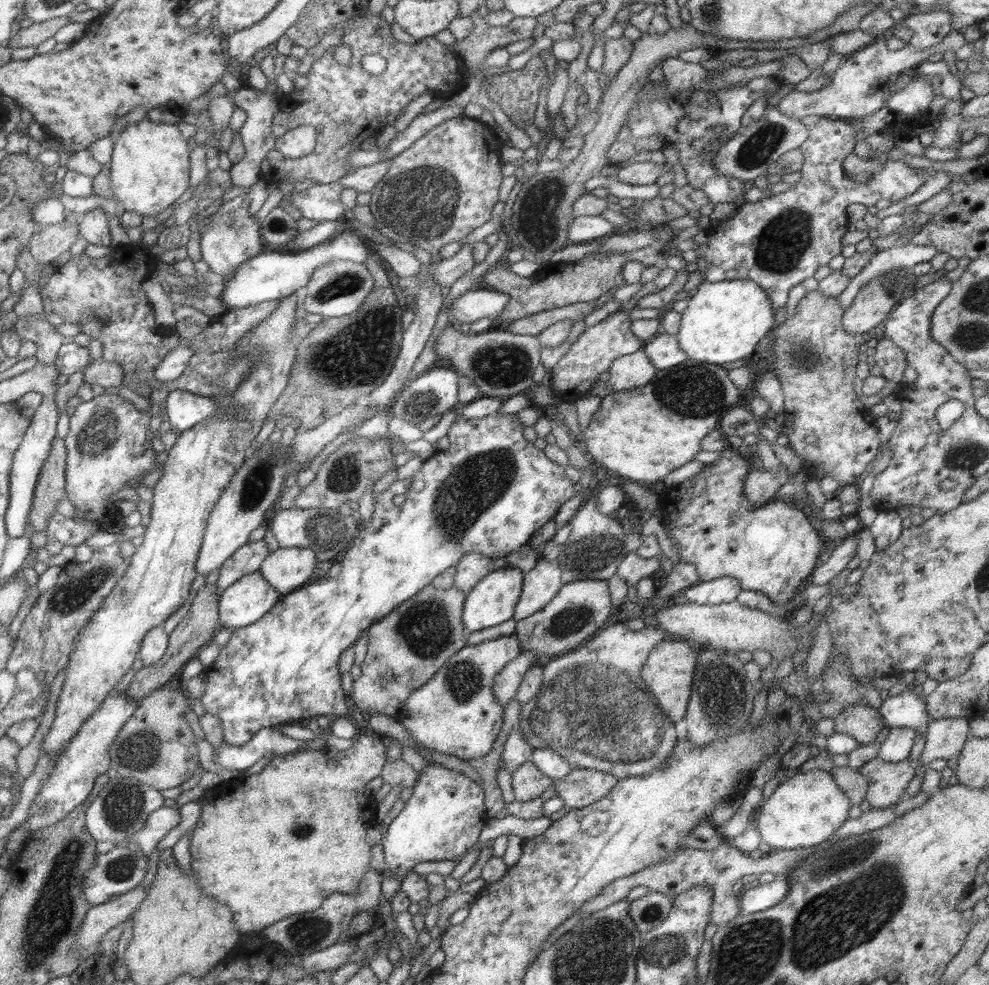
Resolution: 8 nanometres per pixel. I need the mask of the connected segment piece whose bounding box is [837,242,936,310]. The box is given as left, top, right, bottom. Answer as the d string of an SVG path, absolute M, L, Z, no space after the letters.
M895 243L890 248L877 251L867 263L853 276L847 287L837 295L837 304L845 310L855 298L859 290L872 282L872 279L881 277L889 272L910 270L915 264L931 260L936 250L933 245L917 245L913 243Z

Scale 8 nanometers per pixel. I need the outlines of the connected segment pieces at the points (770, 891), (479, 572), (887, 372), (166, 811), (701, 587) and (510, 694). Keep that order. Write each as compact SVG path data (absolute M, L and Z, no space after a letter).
M776 877L769 883L742 890L738 895L740 912L745 915L761 912L765 908L778 904L787 892L787 881L782 877Z
M469 552L461 556L456 564L452 586L466 595L475 583L492 570L493 558L485 558L477 552Z
M884 337L877 340L874 349L875 352L872 356L875 359L875 365L881 369L881 376L886 381L899 383L903 376L903 370L907 366L905 352Z
M164 806L155 809L149 813L147 821L141 826L141 830L131 835L131 843L135 843L143 851L143 855L148 856L153 848L156 848L157 842L165 837L165 833L179 824L178 809Z
M721 576L708 581L697 581L683 589L683 596L690 603L698 605L718 605L735 601L742 588L737 579L730 576Z
M531 651L522 652L501 668L501 671L495 676L492 692L495 701L501 707L505 708L509 699L514 697L525 672L537 662L538 656Z

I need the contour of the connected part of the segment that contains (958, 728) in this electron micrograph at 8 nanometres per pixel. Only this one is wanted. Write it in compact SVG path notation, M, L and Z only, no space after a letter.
M966 718L933 719L923 736L924 748L918 757L918 766L914 768L914 775L905 788L908 797L913 797L920 791L925 764L938 759L952 759L958 757L970 736L969 721Z

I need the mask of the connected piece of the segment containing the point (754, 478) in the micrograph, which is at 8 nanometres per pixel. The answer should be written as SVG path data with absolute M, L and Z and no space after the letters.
M781 464L775 472L753 470L747 473L743 481L745 498L749 504L761 505L775 498L781 485L787 482L791 473Z

